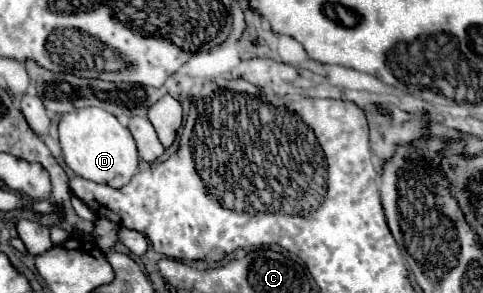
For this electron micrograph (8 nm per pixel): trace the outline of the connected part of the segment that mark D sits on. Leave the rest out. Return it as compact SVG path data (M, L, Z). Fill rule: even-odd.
M86 107L76 109L66 115L62 115L58 123L58 135L60 135L60 147L64 153L66 165L78 175L94 183L102 183L108 187L124 187L130 183L130 179L138 171L138 149L134 143L132 133L122 127L118 121L128 128L130 119L118 119L106 109L98 107ZM117 118L117 119L116 119Z

